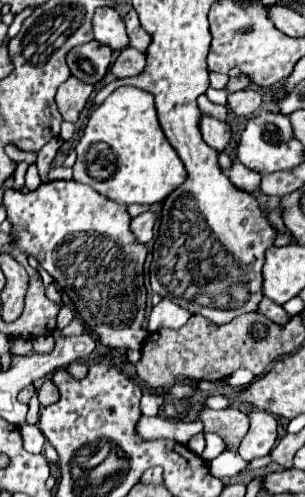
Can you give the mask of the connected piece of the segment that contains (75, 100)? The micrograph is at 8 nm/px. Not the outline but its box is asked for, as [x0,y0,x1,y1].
[56,78,94,122]

